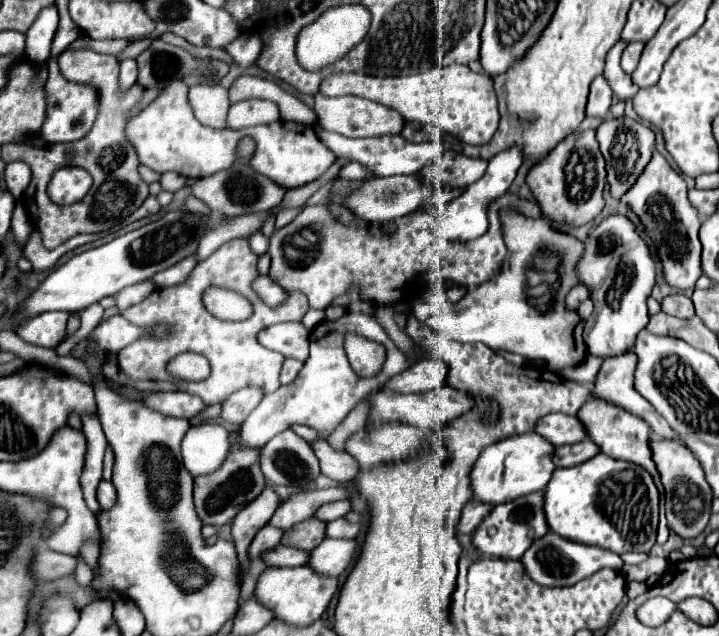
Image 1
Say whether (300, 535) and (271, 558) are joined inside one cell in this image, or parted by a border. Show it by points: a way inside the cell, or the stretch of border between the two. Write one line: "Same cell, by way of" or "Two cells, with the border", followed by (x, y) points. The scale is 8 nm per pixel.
Two cells, with the border (281, 543), (285, 546), (292, 546), (293, 548), (300, 548), (301, 550), (306, 550), (310, 553)

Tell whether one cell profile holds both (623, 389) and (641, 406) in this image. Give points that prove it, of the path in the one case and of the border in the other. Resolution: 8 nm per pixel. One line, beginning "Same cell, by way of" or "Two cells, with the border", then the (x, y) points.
Same cell, by way of (632, 399)

